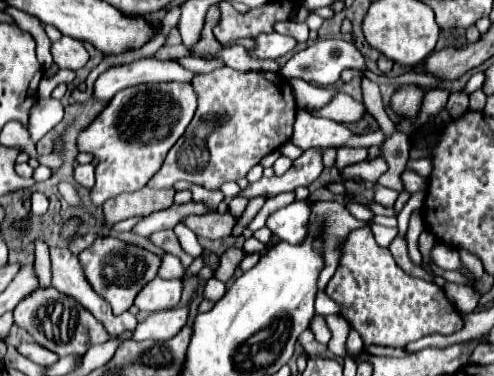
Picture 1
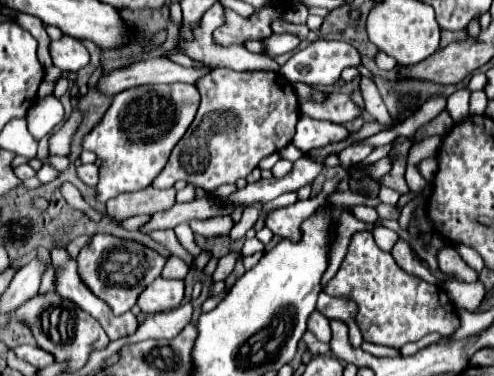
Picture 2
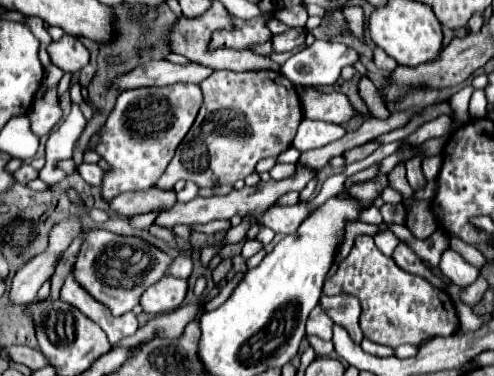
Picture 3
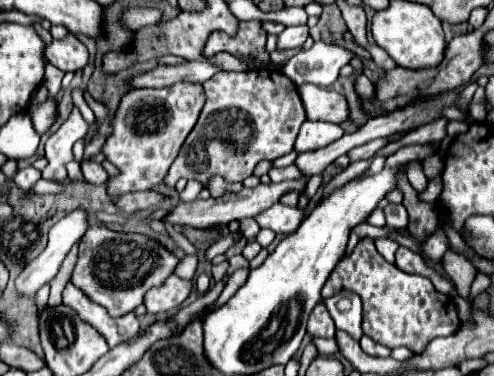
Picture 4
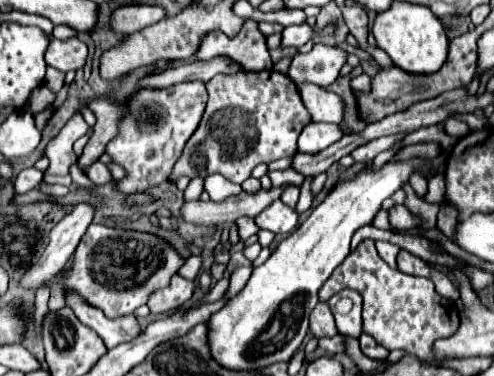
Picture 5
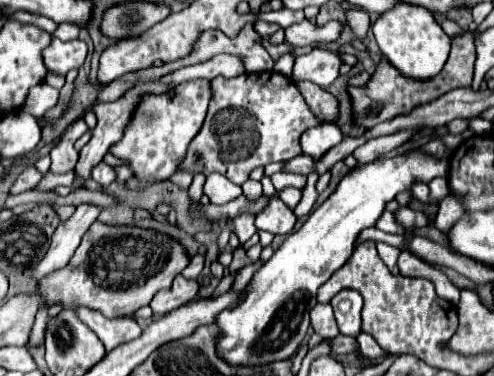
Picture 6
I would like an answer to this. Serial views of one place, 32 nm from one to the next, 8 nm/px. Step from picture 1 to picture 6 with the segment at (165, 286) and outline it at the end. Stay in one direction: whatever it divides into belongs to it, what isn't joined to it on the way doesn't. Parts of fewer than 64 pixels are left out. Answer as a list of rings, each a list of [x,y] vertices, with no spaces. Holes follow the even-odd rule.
[[[176,276],[172,286],[156,292],[154,300],[150,302],[154,316],[164,316],[164,314],[184,306],[186,302],[190,302],[196,296],[198,288],[200,288],[200,284],[196,280],[186,280],[184,276]]]

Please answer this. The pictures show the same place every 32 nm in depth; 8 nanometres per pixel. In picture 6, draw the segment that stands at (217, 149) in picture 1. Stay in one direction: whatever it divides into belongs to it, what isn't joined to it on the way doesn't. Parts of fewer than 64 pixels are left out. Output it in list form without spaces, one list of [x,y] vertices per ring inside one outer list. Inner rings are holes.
[[[244,72],[234,78],[216,76],[210,82],[210,92],[212,100],[204,124],[192,138],[184,160],[178,164],[178,172],[192,176],[218,172],[234,184],[244,184],[254,168],[298,156],[302,152],[298,142],[300,134],[318,124],[296,82],[288,82],[288,78],[278,72]]]

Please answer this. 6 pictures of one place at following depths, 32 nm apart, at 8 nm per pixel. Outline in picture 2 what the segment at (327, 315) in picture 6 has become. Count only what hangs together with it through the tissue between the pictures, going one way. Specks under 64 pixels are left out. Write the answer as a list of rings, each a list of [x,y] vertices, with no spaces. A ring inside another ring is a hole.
[[[314,312],[308,320],[308,330],[322,342],[330,342],[330,324],[328,324],[328,318],[322,316],[320,312]]]

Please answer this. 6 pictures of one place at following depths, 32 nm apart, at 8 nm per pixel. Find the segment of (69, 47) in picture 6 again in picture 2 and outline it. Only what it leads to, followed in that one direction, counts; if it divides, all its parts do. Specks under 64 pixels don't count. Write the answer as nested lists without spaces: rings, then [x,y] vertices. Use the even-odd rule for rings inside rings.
[[[62,36],[58,42],[52,42],[50,56],[54,66],[58,66],[60,70],[70,70],[70,72],[78,72],[90,60],[84,44],[72,36]]]

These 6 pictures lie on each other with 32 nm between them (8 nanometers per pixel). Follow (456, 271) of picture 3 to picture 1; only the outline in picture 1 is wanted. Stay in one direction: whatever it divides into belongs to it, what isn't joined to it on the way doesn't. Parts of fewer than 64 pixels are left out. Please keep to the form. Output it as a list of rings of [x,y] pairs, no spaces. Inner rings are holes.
[[[436,244],[430,252],[430,258],[436,266],[440,266],[442,270],[460,270],[462,274],[466,274],[468,278],[472,278],[462,266],[460,266],[460,258],[458,258],[458,250],[456,248],[448,248],[444,244]]]

